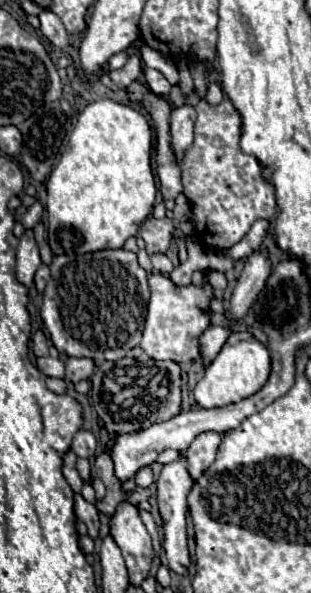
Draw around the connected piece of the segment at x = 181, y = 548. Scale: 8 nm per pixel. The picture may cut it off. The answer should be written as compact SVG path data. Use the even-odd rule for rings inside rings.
M184 456L172 464L166 464L158 478L158 506L160 506L160 514L164 520L164 544L162 546L168 556L168 568L172 572L176 572L178 576L186 576L188 566L190 566L190 554L188 554L188 544L186 544L186 512L188 512L186 496L188 496L192 484L194 482L188 474Z

